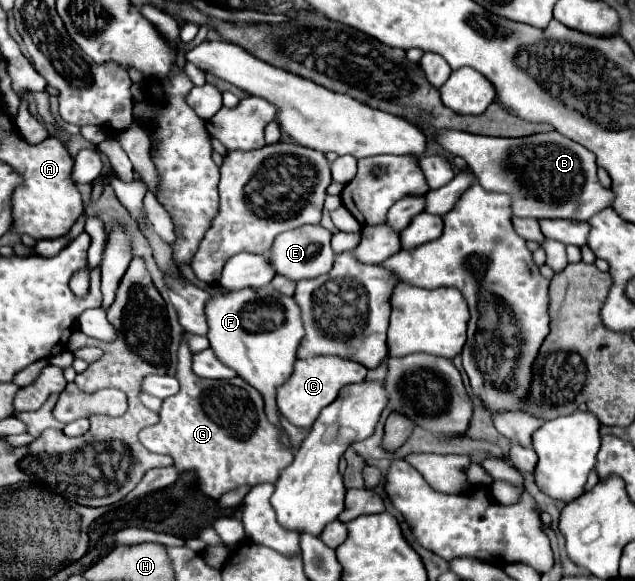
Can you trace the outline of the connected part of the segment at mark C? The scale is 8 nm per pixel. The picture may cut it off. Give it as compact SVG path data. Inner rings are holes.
M335 355L299 359L293 371L293 377L289 377L289 381L277 387L277 407L293 425L311 427L317 415L321 413L321 409L327 407L337 397L341 387L365 381L365 375L367 375L365 365L351 359L335 357Z

